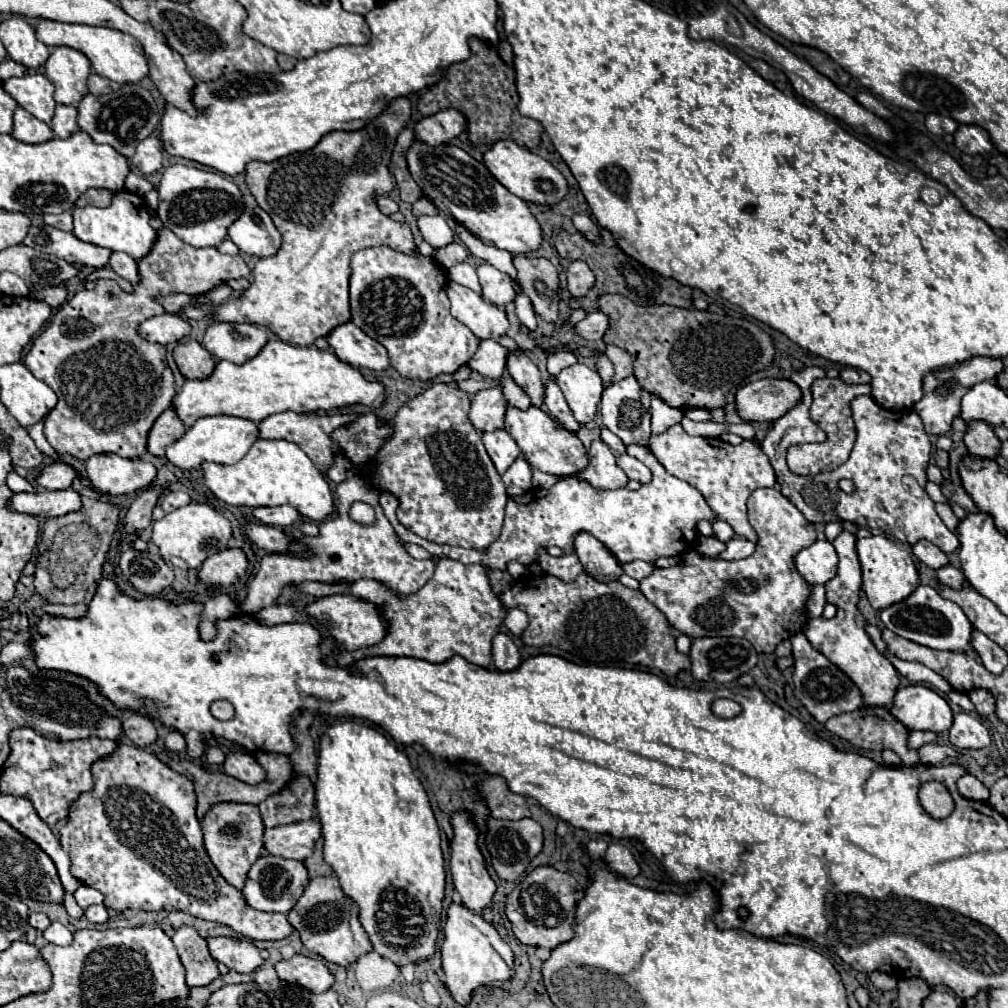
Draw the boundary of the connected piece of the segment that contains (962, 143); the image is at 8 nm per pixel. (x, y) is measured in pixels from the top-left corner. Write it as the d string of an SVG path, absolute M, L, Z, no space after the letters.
M958 126L958 130L954 132L954 140L956 148L964 154L988 154L994 148L988 132L980 126Z

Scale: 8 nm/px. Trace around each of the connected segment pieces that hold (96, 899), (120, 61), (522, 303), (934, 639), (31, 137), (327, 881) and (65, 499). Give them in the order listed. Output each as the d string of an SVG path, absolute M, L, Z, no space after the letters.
M80 884L80 888L74 892L74 898L80 908L88 908L92 904L102 904L102 894L96 888L90 888L84 884Z
M40 20L36 24L36 38L44 42L46 46L68 46L78 52L82 52L94 72L98 76L106 76L118 84L136 84L144 76L148 76L148 64L146 64L146 54L142 52L142 46L124 32L112 30L112 28L98 28L98 26L86 26L86 24L64 24L64 22L54 22L54 20Z
M520 292L520 294L516 296L514 304L516 304L516 316L520 318L520 322L522 322L530 332L534 332L534 330L536 330L536 314L534 314L534 310L530 308L530 300L526 300L526 294Z
M918 584L916 590L902 602L892 604L880 612L882 624L892 630L894 634L908 638L916 644L934 648L934 650L970 650L970 636L972 624L962 612L958 604L940 596L940 592L932 586Z
M16 108L16 112L14 112L12 136L20 142L26 142L26 144L42 144L42 142L48 142L54 138L50 126L40 122L38 118L34 118L24 108Z
M336 876L312 878L296 906L288 912L288 922L300 934L302 944L310 952L322 956L332 964L350 966L362 954L368 954L372 950L372 942L358 920L358 906L342 892Z
M72 488L56 492L20 492L8 498L8 508L20 514L30 514L36 518L54 518L80 508L80 494Z

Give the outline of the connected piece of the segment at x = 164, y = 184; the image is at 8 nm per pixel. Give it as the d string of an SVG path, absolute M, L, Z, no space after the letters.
M174 164L164 170L158 194L158 218L164 228L172 230L180 240L196 248L218 246L226 238L226 228L242 214L244 208L238 186L226 176L184 164Z

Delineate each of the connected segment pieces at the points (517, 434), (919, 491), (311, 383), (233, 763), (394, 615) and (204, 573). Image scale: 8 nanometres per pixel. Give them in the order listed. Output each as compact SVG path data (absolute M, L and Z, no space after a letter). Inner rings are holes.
M508 406L506 430L516 440L516 444L520 446L522 454L526 456L532 468L566 478L566 476L578 476L588 466L588 454L584 444L578 440L578 436L572 432L566 432L546 412L542 412L536 406L530 406L526 412L518 412L518 408Z
M818 366L802 368L790 376L790 380L802 390L802 400L788 414L776 420L762 440L760 448L770 458L778 484L782 486L782 494L804 514L804 518L812 524L828 524L828 522L852 522L860 528L882 530L886 536L894 536L900 542L916 544L918 540L928 540L936 544L942 552L950 554L958 548L958 536L950 532L940 516L936 514L932 498L926 494L924 486L926 466L932 454L932 442L924 432L924 424L914 410L906 412L890 412L880 408L870 396L858 396L852 400L854 424L856 424L856 440L848 460L838 466L834 472L822 472L816 478L798 478L790 472L786 464L788 448L804 442L824 442L826 432L818 430L818 426L810 418L812 394L810 386L816 378L824 378L826 372ZM848 478L854 482L854 492L846 494L838 488L838 482ZM906 478L912 478L912 484L906 484Z
M274 340L268 342L256 358L240 366L220 360L208 378L186 380L176 392L172 406L180 422L190 428L198 418L204 416L226 414L260 422L284 410L314 412L350 404L380 406L382 400L384 386L380 382L368 382L356 368L338 360L332 352L318 350L316 346L300 348L282 340Z
M230 752L226 754L222 768L228 776L234 776L246 784L258 784L258 780L262 780L262 768L260 764L242 752Z
M440 558L434 576L406 600L394 596L376 580L356 580L350 594L376 604L388 622L384 640L378 646L372 646L366 656L410 656L438 664L458 654L470 664L490 668L492 638L500 632L506 608L494 594L480 564L468 566L450 558Z
M238 548L218 552L202 562L198 568L198 582L202 586L214 586L214 588L226 588L232 586L240 576L244 576L248 566L246 554Z

